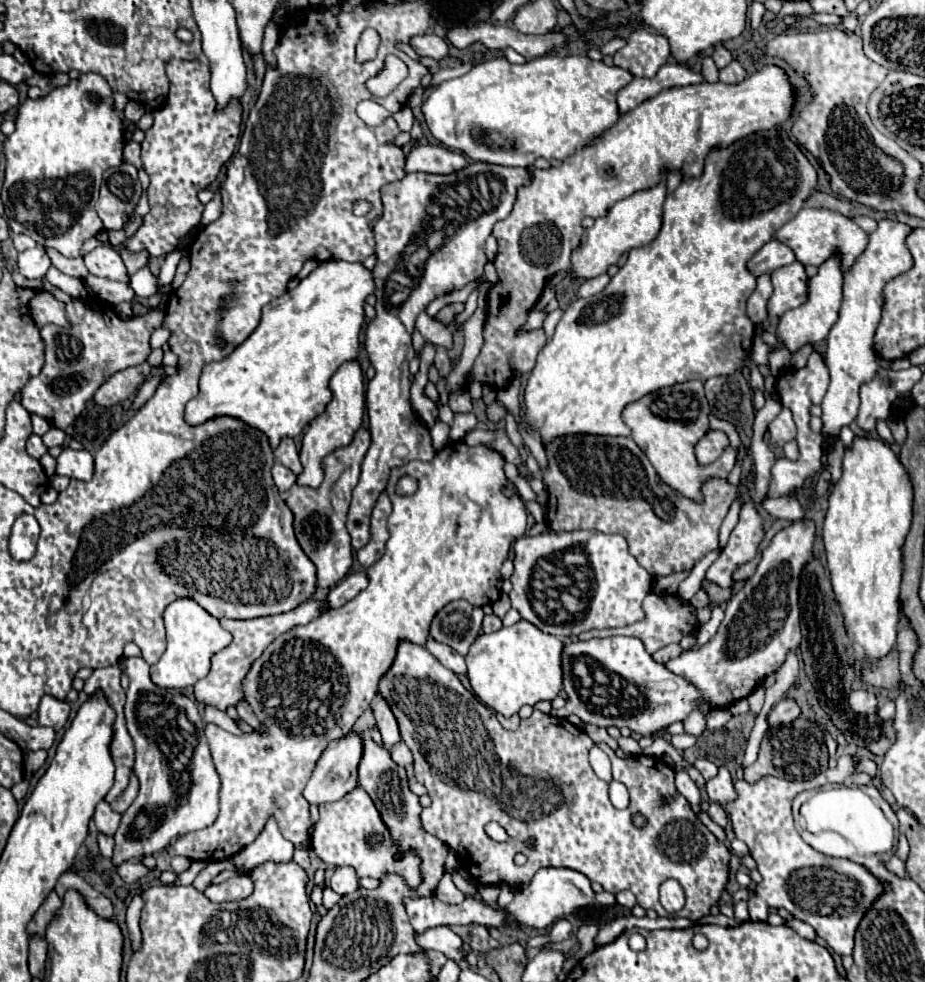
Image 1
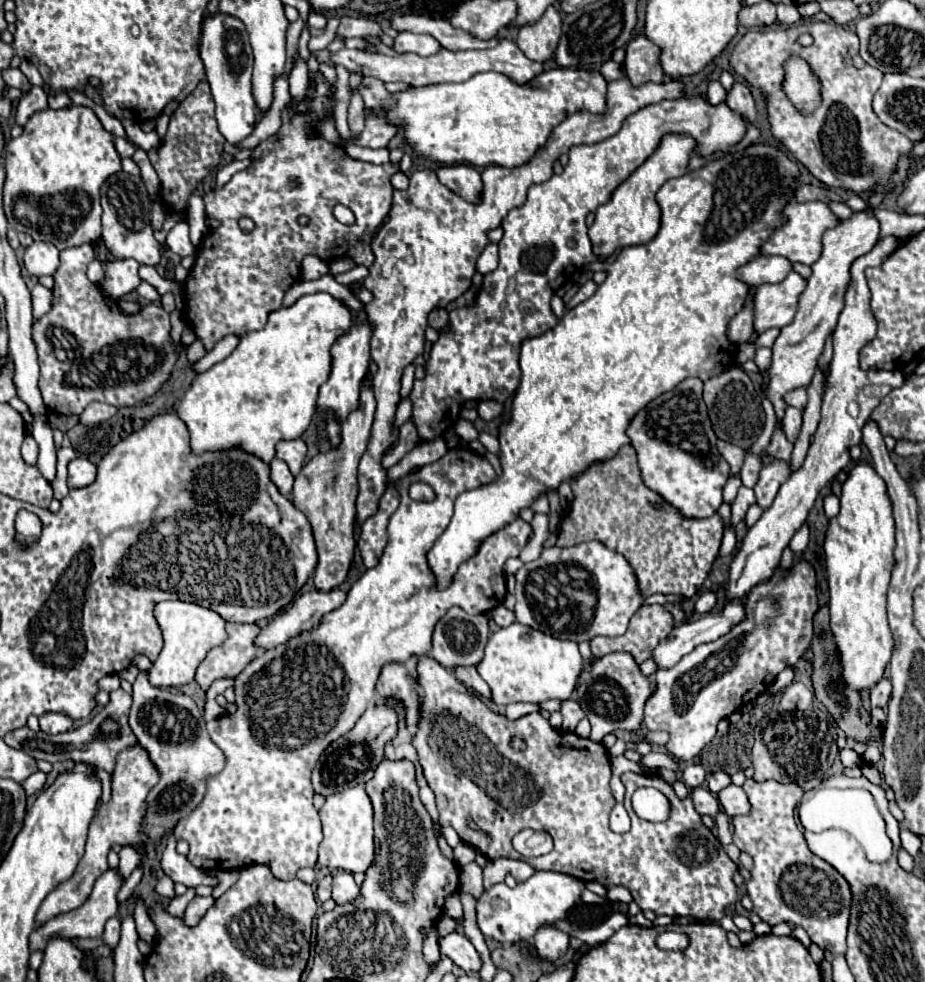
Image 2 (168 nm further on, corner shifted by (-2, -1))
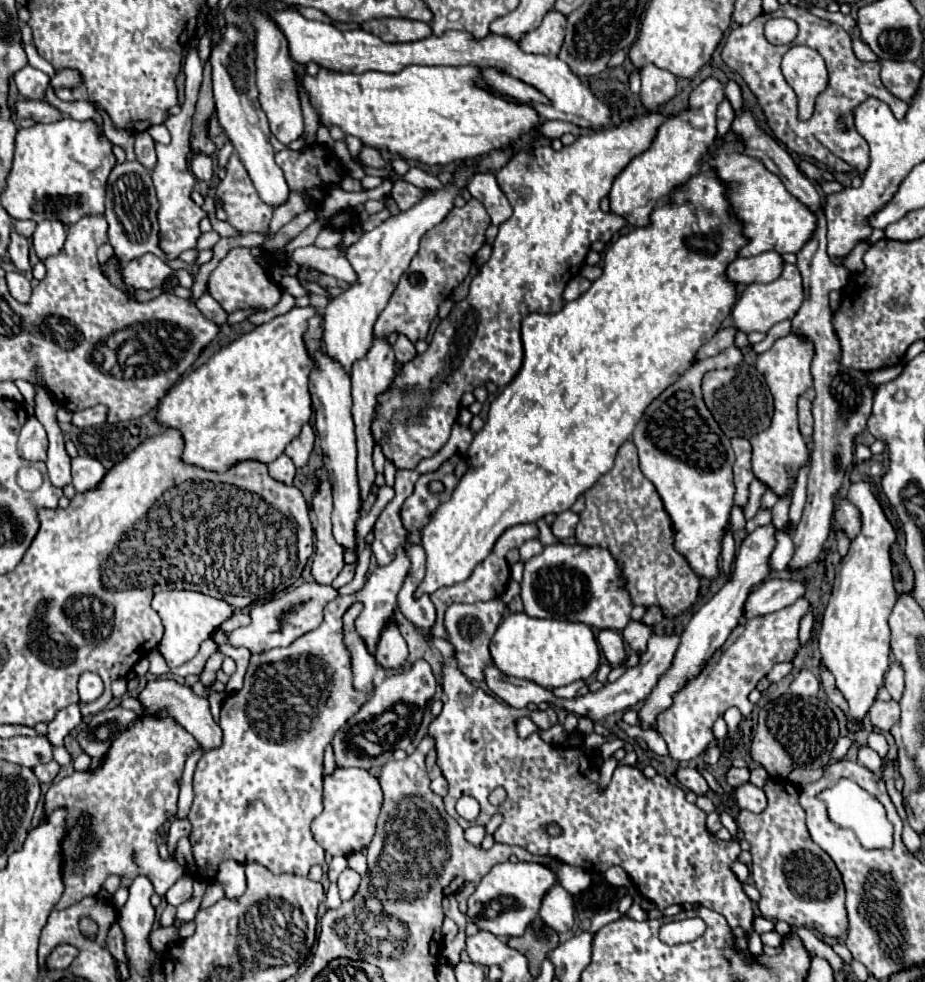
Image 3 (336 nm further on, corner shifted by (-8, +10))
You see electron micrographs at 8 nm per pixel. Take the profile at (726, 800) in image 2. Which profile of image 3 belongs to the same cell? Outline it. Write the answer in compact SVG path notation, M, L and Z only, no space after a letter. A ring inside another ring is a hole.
M745 784L745 786L739 786L737 792L737 804L739 808L745 808L745 810L751 810L751 812L763 812L767 808L767 796L761 788L753 786L753 784Z

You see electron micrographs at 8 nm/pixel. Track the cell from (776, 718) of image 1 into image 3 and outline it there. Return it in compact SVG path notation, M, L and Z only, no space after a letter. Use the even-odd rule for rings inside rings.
M801 670L791 684L791 692L797 696L815 696L817 690L819 690L819 678L809 670Z

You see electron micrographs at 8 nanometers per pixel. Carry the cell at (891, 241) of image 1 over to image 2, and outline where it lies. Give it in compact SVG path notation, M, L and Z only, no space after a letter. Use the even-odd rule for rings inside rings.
M887 235L879 239L879 243L865 253L863 257L855 259L851 265L851 283L847 287L845 295L845 309L839 315L837 329L833 333L833 361L829 365L829 375L823 391L823 411L821 421L815 431L815 439L807 451L807 457L801 465L801 469L793 471L791 477L781 485L773 505L763 513L763 517L749 529L745 535L729 571L729 587L727 587L727 599L743 599L751 587L755 587L759 581L765 581L771 577L773 569L779 565L783 549L789 545L793 533L805 523L811 507L815 505L815 499L819 491L851 461L849 447L861 443L861 427L871 417L873 409L879 405L879 401L893 389L901 387L905 377L901 377L899 371L883 371L877 367L861 369L859 367L859 351L875 337L877 321L871 311L871 291L867 287L865 269L867 267L879 267L895 249L899 247L899 239L895 235Z

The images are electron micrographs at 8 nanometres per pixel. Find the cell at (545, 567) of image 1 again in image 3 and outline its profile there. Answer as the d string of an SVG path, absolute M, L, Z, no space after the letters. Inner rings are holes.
M581 544L545 546L543 554L527 560L521 580L521 598L525 614L533 618L583 622L587 626L619 632L629 624L633 610L615 558L603 548L587 548Z

